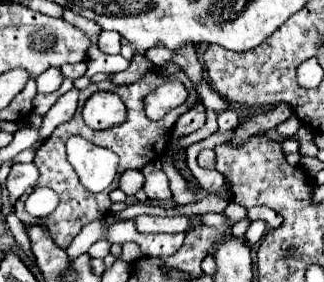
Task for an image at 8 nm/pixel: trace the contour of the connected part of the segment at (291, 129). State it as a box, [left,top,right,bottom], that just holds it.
[277,115,303,139]

